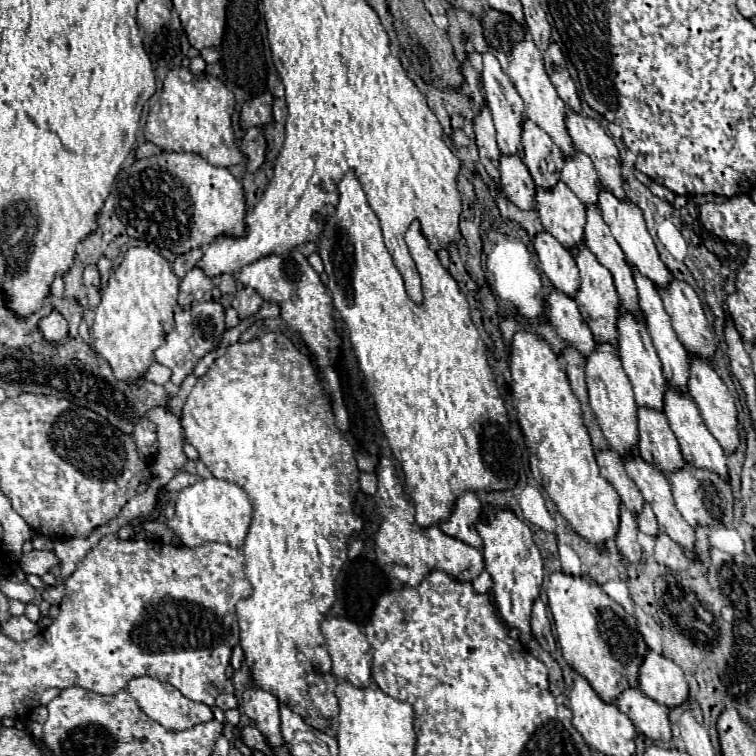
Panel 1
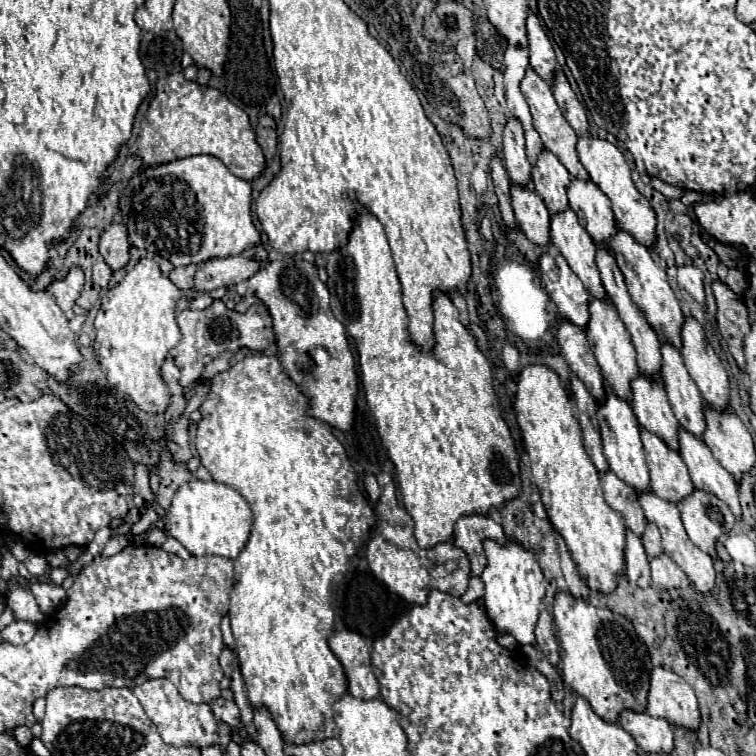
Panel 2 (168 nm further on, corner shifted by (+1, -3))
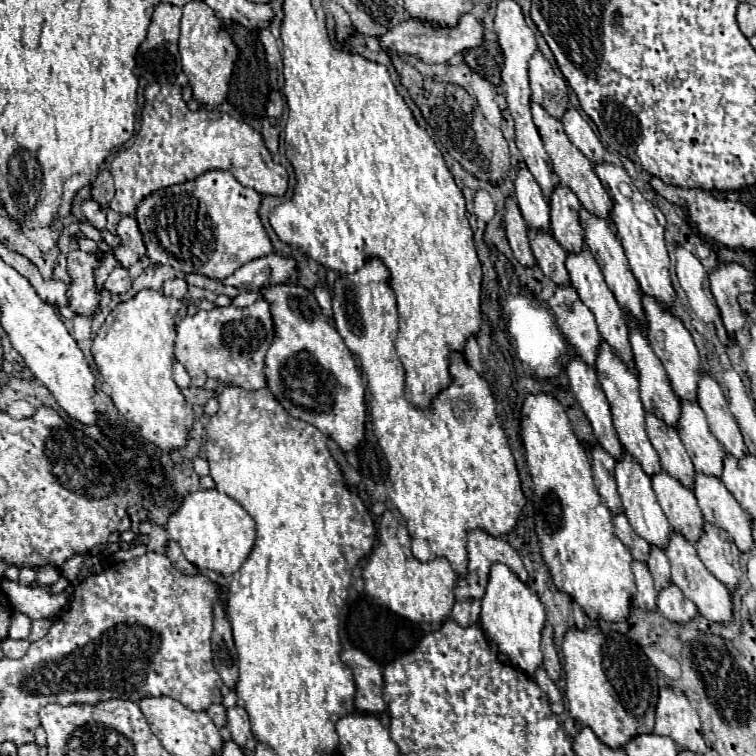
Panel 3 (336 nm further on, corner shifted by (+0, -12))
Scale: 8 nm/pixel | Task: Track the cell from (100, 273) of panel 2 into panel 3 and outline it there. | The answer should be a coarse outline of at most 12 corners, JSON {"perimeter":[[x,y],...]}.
{"perimeter":[[116,266],[106,280],[110,294],[124,294],[132,286],[128,270]]}

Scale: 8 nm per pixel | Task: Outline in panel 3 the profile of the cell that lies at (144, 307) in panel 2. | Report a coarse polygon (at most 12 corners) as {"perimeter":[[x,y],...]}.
{"perimeter":[[140,290],[92,356],[128,424],[162,452],[194,410],[172,380],[182,302]]}

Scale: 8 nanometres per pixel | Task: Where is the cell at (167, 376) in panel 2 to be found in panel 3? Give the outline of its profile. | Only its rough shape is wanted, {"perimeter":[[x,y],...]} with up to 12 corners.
{"perimeter":[[176,360],[174,362],[174,382],[180,388],[190,386],[190,374]]}

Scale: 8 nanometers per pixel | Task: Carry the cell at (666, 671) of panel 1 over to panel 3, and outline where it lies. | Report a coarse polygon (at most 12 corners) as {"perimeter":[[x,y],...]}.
{"perimeter":[[660,690],[654,734],[704,754],[698,712],[682,692]]}

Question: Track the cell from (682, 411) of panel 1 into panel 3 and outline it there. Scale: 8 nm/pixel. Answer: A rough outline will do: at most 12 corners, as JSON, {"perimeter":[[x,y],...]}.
{"perimeter":[[696,474],[706,522],[740,552],[754,548],[752,520],[718,478]]}

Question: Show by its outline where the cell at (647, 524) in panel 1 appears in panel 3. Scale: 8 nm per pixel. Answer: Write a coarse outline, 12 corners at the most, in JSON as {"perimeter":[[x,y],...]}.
{"perimeter":[[652,546],[648,566],[656,590],[670,586],[670,562]]}

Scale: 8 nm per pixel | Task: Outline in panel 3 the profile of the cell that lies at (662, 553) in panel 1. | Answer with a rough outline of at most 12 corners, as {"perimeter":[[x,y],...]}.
{"perimeter":[[674,584],[658,592],[658,612],[676,624],[698,616]]}

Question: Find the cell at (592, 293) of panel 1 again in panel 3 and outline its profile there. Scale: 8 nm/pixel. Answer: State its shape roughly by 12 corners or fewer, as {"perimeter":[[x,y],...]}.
{"perimeter":[[600,344],[596,372],[624,450],[648,476],[660,462],[638,378]]}

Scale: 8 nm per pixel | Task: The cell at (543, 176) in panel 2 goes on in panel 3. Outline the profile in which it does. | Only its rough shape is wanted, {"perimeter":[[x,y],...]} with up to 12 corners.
{"perimeter":[[570,188],[550,198],[552,236],[570,254],[584,248],[582,204]]}

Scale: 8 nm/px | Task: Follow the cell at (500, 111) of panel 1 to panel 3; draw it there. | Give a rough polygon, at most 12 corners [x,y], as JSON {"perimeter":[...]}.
{"perimeter":[[524,162],[514,180],[528,228],[550,232],[550,204]]}

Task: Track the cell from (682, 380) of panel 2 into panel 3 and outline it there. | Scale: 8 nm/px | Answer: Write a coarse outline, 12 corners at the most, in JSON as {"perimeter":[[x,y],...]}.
{"perimeter":[[682,402],[678,434],[696,472],[720,478],[724,448],[696,402]]}

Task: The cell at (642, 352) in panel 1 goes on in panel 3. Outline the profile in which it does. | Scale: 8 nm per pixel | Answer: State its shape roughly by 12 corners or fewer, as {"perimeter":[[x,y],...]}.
{"perimeter":[[646,414],[662,470],[694,490],[696,470],[676,428]]}

